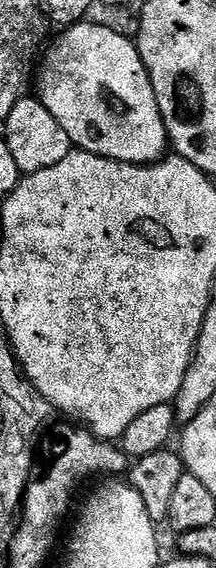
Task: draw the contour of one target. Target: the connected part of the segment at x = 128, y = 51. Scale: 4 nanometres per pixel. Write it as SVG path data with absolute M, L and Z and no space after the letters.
M89 22L66 26L57 44L44 52L35 79L36 94L51 117L59 121L74 148L120 163L156 163L167 151L165 122L153 97L153 82L145 70L145 61L137 53L136 42L101 23Z

